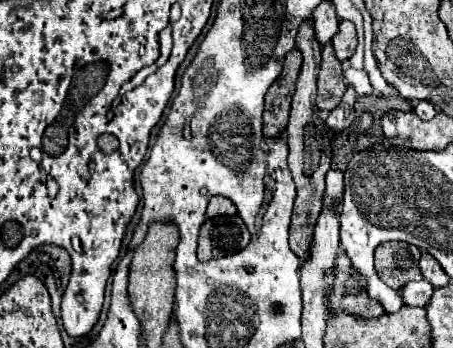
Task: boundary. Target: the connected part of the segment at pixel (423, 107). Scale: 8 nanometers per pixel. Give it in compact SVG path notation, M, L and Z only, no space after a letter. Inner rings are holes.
M420 101L420 103L414 107L414 113L416 113L422 121L430 121L430 119L436 115L436 109L432 107L430 101Z

